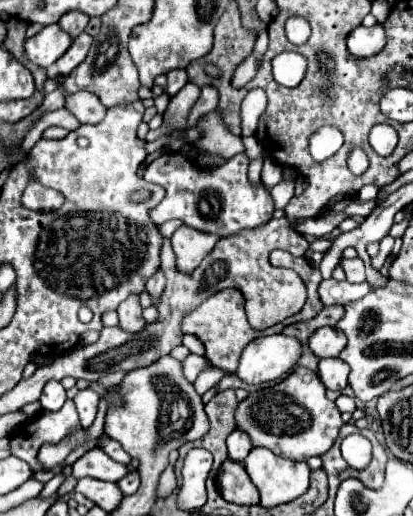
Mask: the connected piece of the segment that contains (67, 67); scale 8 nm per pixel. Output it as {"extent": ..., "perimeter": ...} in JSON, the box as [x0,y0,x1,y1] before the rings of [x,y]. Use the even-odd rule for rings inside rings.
{"extent":[57,33,91,75],"perimeter":[[[81,33],[79,37],[75,37],[73,39],[73,45],[71,45],[71,49],[63,55],[63,57],[59,57],[57,59],[57,71],[61,73],[61,75],[69,75],[85,57],[87,57],[87,51],[89,51],[89,47],[91,47],[91,35],[87,35],[87,33]]]}

